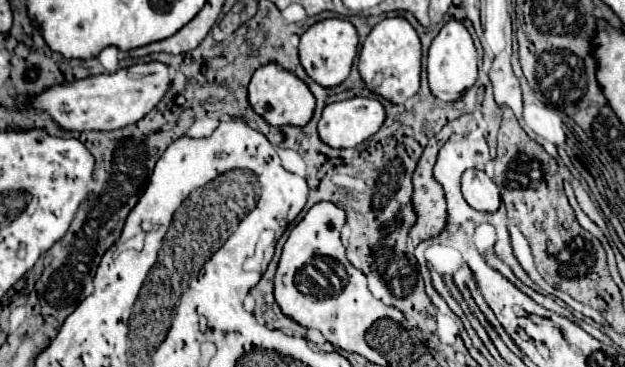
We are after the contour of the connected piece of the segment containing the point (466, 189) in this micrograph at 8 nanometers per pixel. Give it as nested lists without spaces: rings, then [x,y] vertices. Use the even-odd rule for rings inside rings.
[[[467,170],[461,180],[461,192],[463,198],[473,206],[475,210],[485,210],[485,212],[495,212],[499,208],[501,196],[499,188],[495,182],[483,172],[483,170]]]

